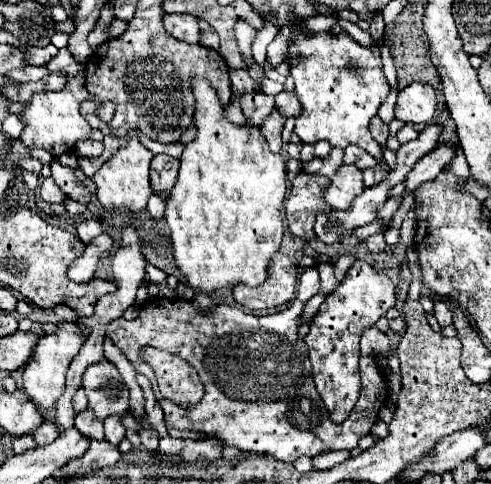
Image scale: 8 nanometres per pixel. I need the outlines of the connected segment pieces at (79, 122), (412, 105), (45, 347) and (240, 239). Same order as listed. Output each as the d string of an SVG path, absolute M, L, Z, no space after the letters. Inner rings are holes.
M79 72L79 76L75 76L73 80L69 80L65 90L61 90L61 92L39 92L39 94L35 94L31 98L31 102L27 104L27 108L21 112L23 120L27 122L27 126L21 134L23 144L27 148L43 148L51 156L61 156L65 152L75 150L77 142L89 140L93 130L79 112L79 104L85 98L87 98L87 92L85 92L83 72Z
M413 82L399 92L395 116L403 122L427 124L435 114L435 90L431 84Z
M61 322L57 326L57 332L45 334L41 338L41 344L37 344L37 348L33 352L33 360L29 360L29 364L23 368L23 392L41 410L51 410L55 406L57 398L63 394L65 372L69 368L71 358L79 352L85 334L87 334L87 330L81 330L75 322Z
M205 78L193 82L195 94L195 140L189 142L181 154L177 184L171 190L165 220L171 228L173 262L187 280L187 284L205 294L235 288L245 284L249 288L261 286L269 278L269 262L279 252L283 240L283 198L287 190L285 160L269 152L263 134L249 124L237 126L223 118L223 106L215 90Z

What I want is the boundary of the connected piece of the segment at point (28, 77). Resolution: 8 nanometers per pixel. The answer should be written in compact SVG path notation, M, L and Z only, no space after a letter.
M27 66L21 72L13 72L13 80L17 80L17 82L37 82L47 74L49 74L49 70L45 66Z

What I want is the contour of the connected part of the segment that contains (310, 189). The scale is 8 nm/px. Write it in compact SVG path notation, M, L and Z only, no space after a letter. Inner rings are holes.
M299 172L291 182L291 194L287 200L287 224L291 234L303 240L315 240L313 224L319 214L333 212L325 202L323 194L331 184L329 178L321 174Z

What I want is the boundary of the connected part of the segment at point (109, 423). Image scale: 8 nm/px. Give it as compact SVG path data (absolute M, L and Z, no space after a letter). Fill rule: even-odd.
M121 416L105 418L105 440L111 444L119 444L125 438L125 428L121 424Z

